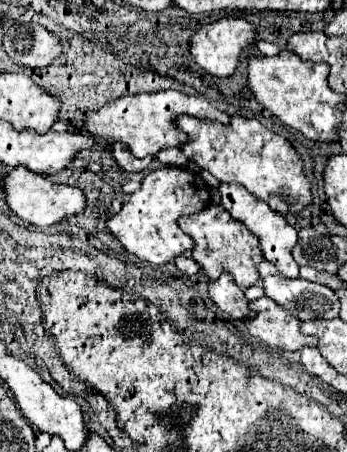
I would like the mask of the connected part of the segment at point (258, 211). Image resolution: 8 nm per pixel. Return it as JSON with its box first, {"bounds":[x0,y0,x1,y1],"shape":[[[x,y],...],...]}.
{"bounds":[218,184,298,278],"shape":[[[220,184],[218,186],[218,192],[220,192],[220,200],[222,200],[224,210],[230,212],[230,216],[234,216],[234,220],[238,220],[244,226],[248,226],[256,236],[260,236],[260,244],[262,244],[264,258],[270,260],[270,262],[274,262],[274,266],[278,268],[278,272],[282,276],[286,276],[286,278],[298,278],[298,264],[292,258],[292,248],[298,242],[296,228],[290,226],[284,216],[280,216],[274,210],[270,210],[268,204],[260,202],[258,198],[254,198],[240,184]]]}

